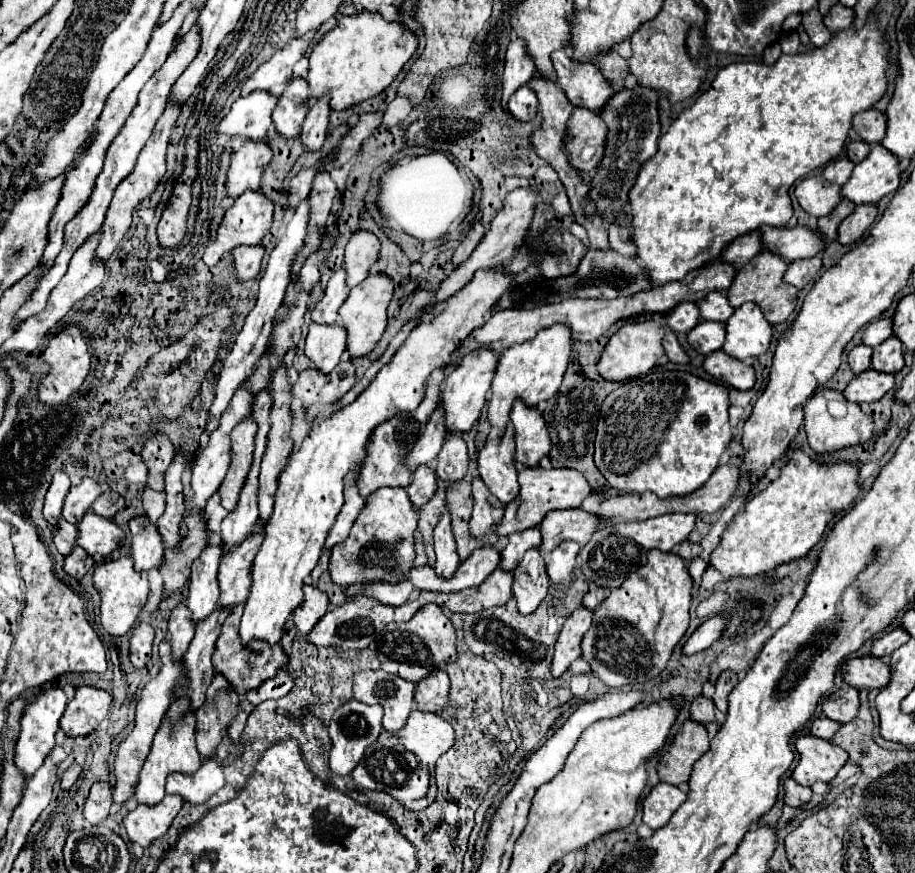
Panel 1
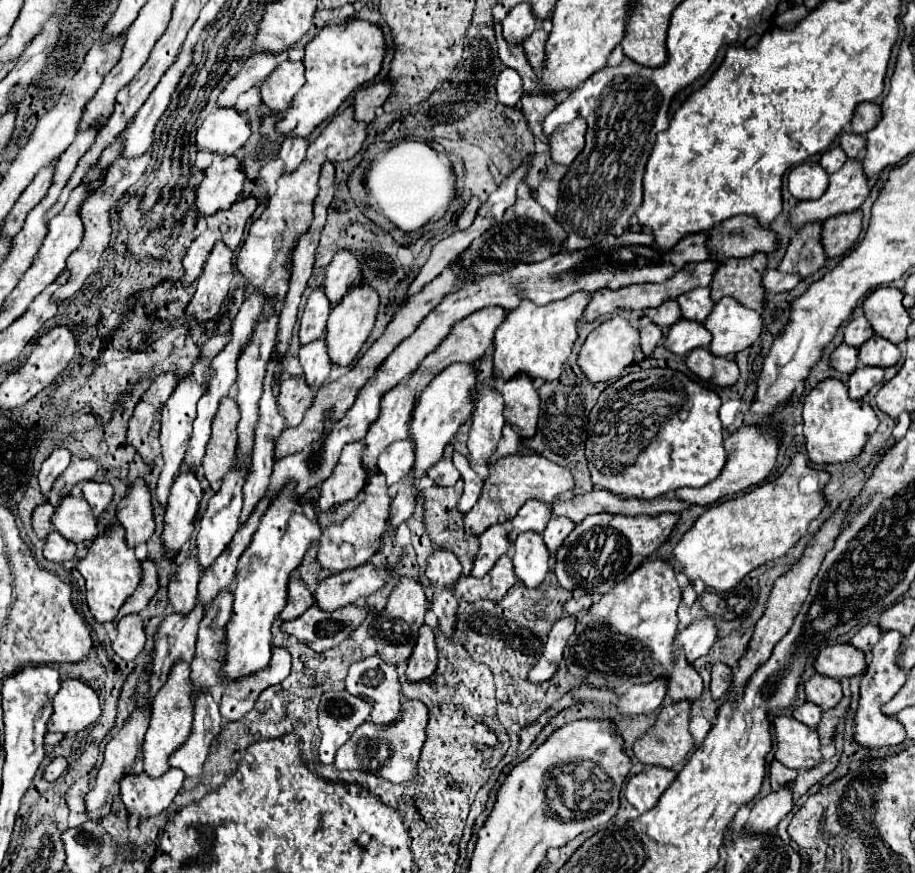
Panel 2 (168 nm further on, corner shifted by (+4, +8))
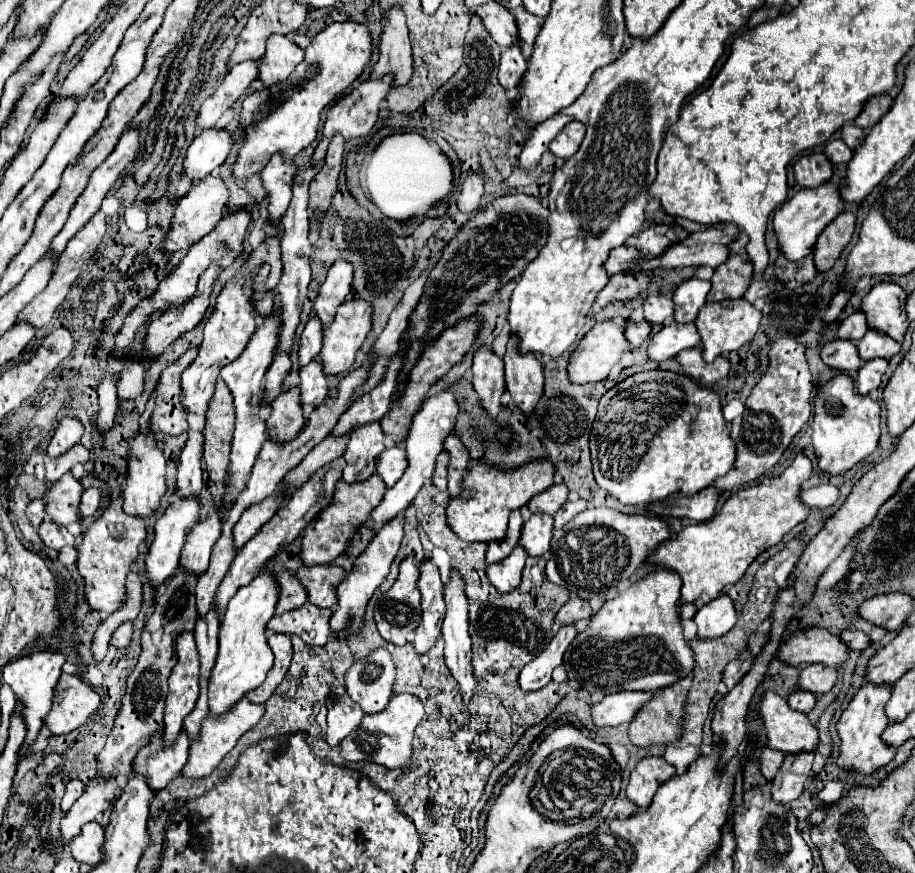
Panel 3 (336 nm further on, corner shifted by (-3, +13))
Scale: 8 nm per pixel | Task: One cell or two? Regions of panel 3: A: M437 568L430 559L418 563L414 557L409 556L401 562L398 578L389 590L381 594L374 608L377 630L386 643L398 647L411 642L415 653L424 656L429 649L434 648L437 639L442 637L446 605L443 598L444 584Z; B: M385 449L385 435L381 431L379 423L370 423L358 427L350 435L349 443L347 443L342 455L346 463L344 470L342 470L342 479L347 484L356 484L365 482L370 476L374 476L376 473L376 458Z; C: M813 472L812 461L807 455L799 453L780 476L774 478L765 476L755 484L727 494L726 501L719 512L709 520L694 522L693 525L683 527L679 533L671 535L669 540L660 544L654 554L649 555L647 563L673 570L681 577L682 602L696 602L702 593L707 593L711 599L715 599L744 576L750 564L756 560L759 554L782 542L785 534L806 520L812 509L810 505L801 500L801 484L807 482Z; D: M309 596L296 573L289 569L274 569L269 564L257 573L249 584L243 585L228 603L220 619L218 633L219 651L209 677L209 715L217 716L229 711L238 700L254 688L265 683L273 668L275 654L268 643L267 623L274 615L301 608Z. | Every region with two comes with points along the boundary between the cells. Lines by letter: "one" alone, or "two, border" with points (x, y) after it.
A: two, border (419, 563), (417, 587), (421, 598), (421, 618), (411, 641)
B: one
C: one
D: two, border (277, 570), (275, 576), (280, 587), (280, 594), (276, 602), (276, 614)

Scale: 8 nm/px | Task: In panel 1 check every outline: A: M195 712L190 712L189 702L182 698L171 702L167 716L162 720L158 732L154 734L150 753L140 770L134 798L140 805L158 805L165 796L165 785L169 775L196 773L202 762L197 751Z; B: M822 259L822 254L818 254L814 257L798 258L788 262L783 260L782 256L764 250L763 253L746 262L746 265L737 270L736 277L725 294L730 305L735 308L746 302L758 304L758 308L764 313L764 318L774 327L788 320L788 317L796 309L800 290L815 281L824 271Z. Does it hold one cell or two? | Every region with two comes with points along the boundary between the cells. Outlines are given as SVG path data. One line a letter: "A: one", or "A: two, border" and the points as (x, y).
A: one
B: two, border (790, 262), (782, 278), (787, 283), (800, 289)

